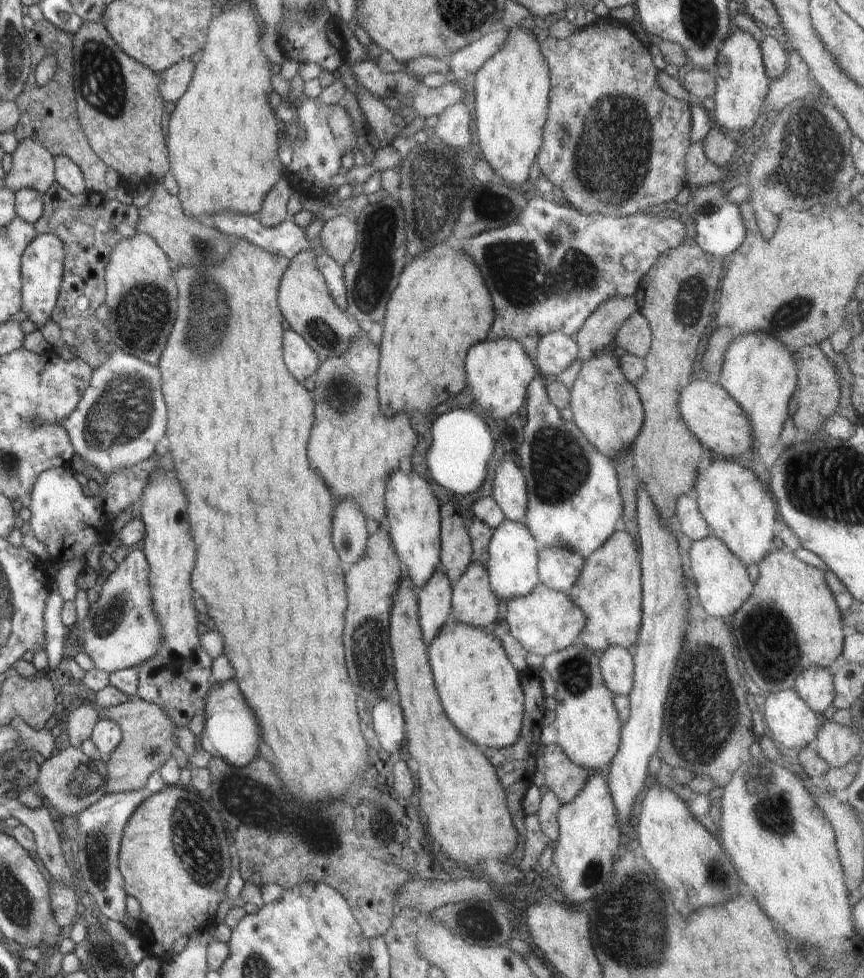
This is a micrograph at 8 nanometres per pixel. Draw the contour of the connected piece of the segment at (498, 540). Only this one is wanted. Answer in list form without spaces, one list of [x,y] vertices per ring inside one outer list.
[[[504,520],[498,528],[493,530],[492,538],[488,545],[488,564],[486,565],[490,590],[496,594],[499,601],[509,603],[514,598],[522,598],[530,594],[531,590],[539,583],[538,576],[538,549],[539,546],[530,534],[525,522]]]

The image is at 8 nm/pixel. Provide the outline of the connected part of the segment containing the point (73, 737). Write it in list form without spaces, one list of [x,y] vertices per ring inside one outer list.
[[[91,701],[84,702],[80,708],[67,710],[62,727],[72,747],[79,748],[82,742],[91,738],[99,716],[99,710]]]

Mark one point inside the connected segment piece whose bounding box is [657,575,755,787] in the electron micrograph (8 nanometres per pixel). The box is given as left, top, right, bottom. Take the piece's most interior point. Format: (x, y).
(707, 729)

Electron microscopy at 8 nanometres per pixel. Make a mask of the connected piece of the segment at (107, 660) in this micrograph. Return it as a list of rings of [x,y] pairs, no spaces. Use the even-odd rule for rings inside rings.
[[[141,547],[130,549],[114,573],[102,575],[99,598],[90,605],[88,616],[80,625],[82,651],[88,654],[98,670],[107,673],[139,667],[164,646],[164,634],[154,610],[149,560]]]

